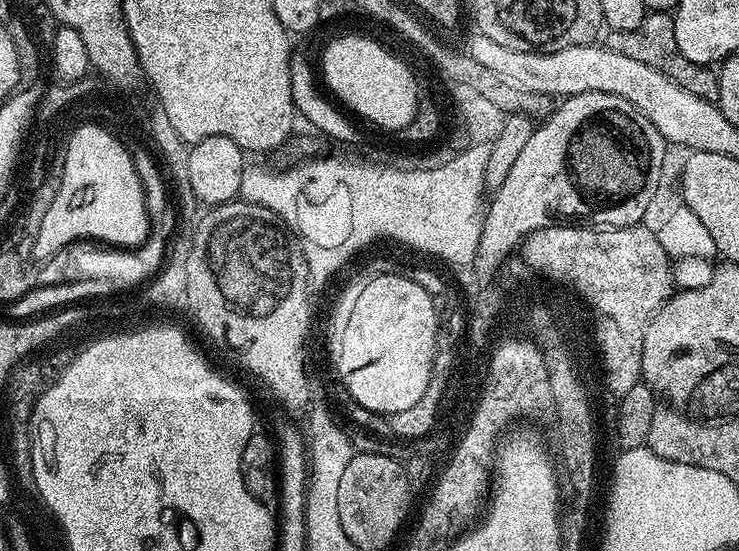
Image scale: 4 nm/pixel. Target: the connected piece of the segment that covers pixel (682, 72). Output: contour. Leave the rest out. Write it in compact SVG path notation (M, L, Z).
M649 11L645 15L642 26L625 32L608 32L606 38L608 38L607 47L613 48L618 54L626 54L626 58L635 58L637 62L646 62L646 66L654 66L654 70L662 70L666 78L678 82L678 86L690 90L690 94L698 94L698 98L711 104L716 103L718 98L717 73L711 67L690 62L690 58L686 58L682 50L678 50L678 41L674 39L674 22L667 11Z

